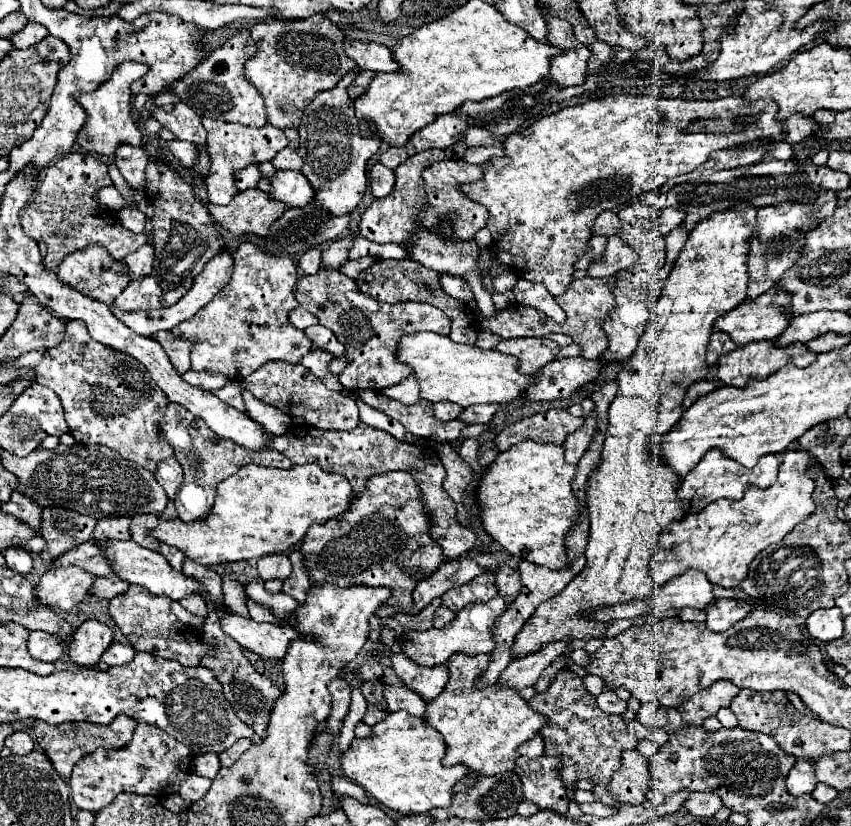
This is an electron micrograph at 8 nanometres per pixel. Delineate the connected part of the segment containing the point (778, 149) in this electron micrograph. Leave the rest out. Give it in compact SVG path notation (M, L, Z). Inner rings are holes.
M778 144L776 146L770 146L770 158L778 158L778 160L790 160L794 154L792 146L790 144Z

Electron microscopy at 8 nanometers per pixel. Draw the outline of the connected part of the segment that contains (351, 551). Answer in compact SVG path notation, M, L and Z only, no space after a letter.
M384 472L384 474L372 476L366 484L366 492L362 496L358 496L356 504L350 508L350 516L340 514L338 518L330 518L330 522L310 526L310 530L306 532L306 536L302 540L300 550L304 554L304 562L306 562L306 568L310 572L312 584L330 582L330 584L336 584L342 588L358 586L358 584L388 586L392 590L392 598L384 604L386 606L400 606L408 614L412 608L410 594L414 592L414 588L418 584L418 580L410 576L410 570L418 568L424 574L434 574L438 570L438 566L444 562L442 550L438 548L438 544L432 542L430 516L422 508L420 490L408 472Z

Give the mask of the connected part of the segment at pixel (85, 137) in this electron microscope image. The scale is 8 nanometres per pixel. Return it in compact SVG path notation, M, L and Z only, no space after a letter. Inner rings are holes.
M122 62L122 66L118 66L118 70L114 70L114 74L102 86L98 86L98 90L86 92L86 94L74 94L76 102L88 114L86 126L82 126L82 130L78 132L78 138L76 138L76 144L82 150L98 152L102 156L114 156L118 144L122 144L122 142L140 146L142 134L140 134L138 126L132 120L132 92L130 92L130 84L134 80L142 78L146 74L146 70L148 70L146 64Z

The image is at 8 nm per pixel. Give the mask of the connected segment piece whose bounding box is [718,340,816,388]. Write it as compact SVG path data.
M762 340L762 342L750 342L746 346L736 348L730 354L720 356L718 360L718 378L726 384L726 386L738 386L742 388L748 380L762 380L768 378L770 374L774 374L776 370L780 370L786 364L796 364L796 366L808 366L816 360L816 356L806 350L806 344L792 344L786 348L776 348L770 340Z

